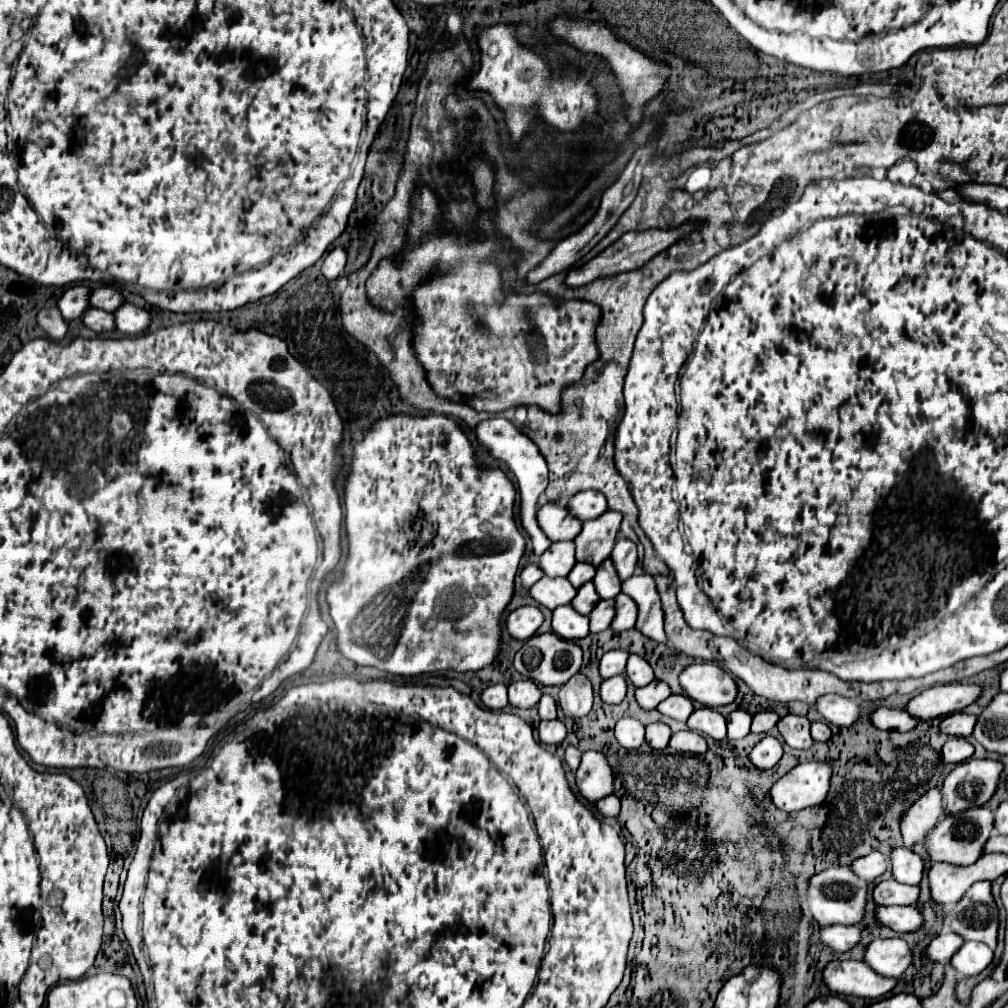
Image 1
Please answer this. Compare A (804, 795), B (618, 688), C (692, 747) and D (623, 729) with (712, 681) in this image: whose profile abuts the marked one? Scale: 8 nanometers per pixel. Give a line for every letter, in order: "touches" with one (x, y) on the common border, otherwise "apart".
A: apart
B: apart
C: apart
D: apart

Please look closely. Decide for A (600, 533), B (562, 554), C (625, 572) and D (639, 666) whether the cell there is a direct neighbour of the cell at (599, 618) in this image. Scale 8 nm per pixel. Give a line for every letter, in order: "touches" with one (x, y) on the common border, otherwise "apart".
A: apart
B: apart
C: apart
D: apart

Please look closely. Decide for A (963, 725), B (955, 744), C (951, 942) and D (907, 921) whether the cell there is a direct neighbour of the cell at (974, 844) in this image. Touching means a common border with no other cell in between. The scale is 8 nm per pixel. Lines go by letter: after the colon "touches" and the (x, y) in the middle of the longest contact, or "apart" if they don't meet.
A: apart
B: apart
C: apart
D: apart

